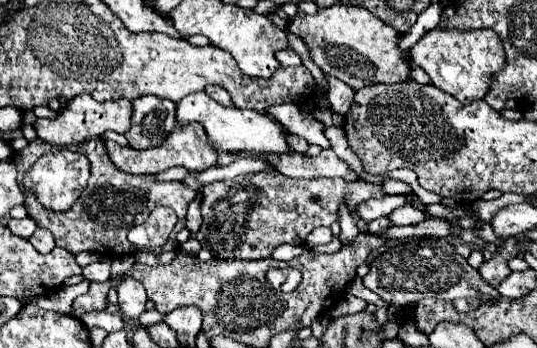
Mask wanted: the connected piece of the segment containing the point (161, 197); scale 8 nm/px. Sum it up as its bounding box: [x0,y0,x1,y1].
[25,137,197,259]

